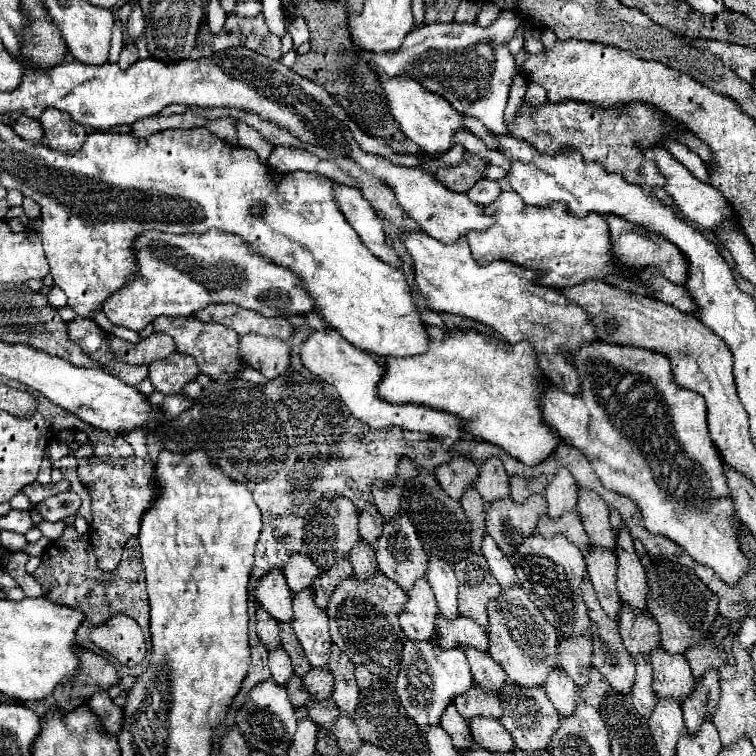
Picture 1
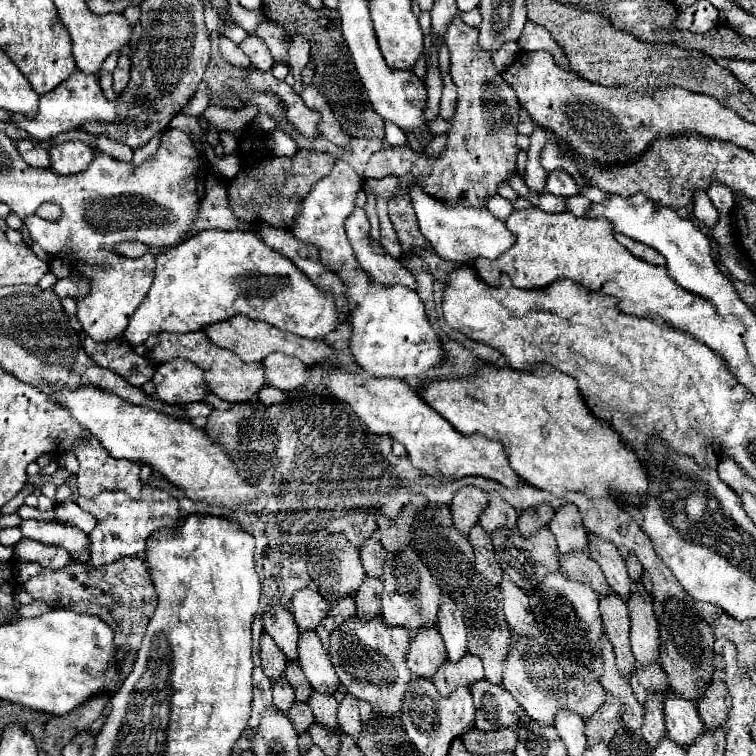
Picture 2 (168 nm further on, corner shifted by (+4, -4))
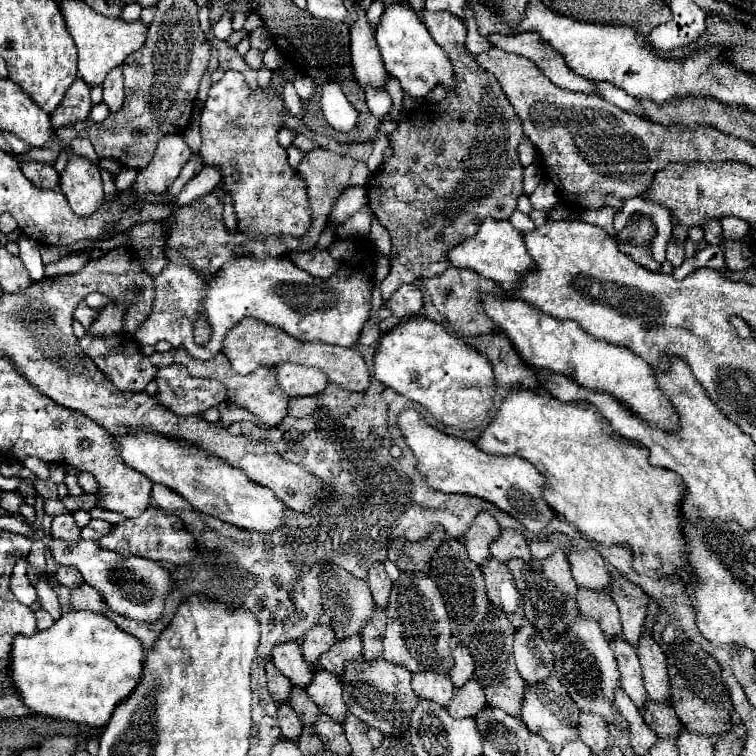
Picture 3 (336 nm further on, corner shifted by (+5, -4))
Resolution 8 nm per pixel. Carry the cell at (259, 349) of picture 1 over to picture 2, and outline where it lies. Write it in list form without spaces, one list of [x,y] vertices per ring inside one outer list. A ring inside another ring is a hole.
[[[277,352],[277,354],[269,354],[261,364],[265,370],[267,382],[279,390],[285,390],[285,392],[297,390],[309,380],[309,372],[299,358]]]

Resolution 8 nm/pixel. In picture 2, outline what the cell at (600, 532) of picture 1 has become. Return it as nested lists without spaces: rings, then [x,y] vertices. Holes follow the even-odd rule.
[[[587,534],[587,552],[589,556],[601,566],[607,584],[611,586],[611,590],[623,598],[629,596],[631,592],[631,578],[627,574],[625,568],[625,560],[621,558],[617,546],[609,540],[603,540],[597,534]]]

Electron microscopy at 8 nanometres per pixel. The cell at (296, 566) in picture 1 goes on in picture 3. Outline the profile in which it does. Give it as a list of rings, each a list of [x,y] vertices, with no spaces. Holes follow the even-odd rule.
[[[326,624],[314,626],[314,628],[306,634],[304,644],[302,644],[304,660],[306,660],[308,664],[318,664],[320,656],[322,656],[324,652],[328,652],[334,642],[336,642],[336,638],[334,638],[334,632],[332,632],[330,626],[326,626]]]

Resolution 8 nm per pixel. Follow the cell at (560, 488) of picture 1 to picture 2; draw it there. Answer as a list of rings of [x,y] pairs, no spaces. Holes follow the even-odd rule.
[[[573,504],[557,508],[549,522],[549,528],[555,534],[559,552],[567,554],[573,550],[587,550],[587,532],[581,522],[579,510]]]

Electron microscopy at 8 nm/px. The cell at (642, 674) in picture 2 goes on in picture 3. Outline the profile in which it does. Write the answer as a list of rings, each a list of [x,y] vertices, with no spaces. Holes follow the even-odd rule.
[[[650,700],[644,710],[644,722],[656,732],[656,736],[668,738],[668,740],[676,740],[676,736],[680,734],[680,726],[682,726],[670,704],[656,706]]]

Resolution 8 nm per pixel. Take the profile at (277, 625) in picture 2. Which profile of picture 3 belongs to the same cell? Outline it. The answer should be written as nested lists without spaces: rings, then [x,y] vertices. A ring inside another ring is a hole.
[[[294,642],[276,646],[272,654],[272,662],[292,682],[292,686],[308,688],[308,684],[312,682],[312,666],[304,660],[300,646]]]

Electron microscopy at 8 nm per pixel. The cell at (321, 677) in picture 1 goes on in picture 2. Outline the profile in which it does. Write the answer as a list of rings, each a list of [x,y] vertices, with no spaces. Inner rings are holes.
[[[313,690],[309,702],[307,702],[315,714],[315,720],[325,724],[327,728],[337,728],[337,700],[331,694],[321,694]]]

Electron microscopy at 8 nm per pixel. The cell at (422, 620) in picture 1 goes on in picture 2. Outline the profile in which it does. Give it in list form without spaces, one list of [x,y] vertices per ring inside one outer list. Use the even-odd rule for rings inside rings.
[[[419,626],[415,636],[409,640],[407,650],[407,666],[415,676],[433,678],[433,672],[437,670],[437,664],[447,658],[445,644],[441,640],[441,634],[437,632],[437,626]]]

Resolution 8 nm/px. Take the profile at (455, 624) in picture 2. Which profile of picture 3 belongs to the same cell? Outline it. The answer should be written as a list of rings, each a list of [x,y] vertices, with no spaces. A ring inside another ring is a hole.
[[[460,642],[454,644],[452,656],[454,656],[456,664],[450,672],[450,680],[452,680],[454,688],[462,688],[474,676],[474,662],[472,662],[472,656],[470,656],[468,648],[464,648],[464,644],[460,644]]]

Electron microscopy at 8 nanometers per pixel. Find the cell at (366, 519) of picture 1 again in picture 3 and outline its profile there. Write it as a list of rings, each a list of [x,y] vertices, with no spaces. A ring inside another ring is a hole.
[[[374,564],[368,572],[368,586],[370,586],[370,592],[374,596],[374,602],[380,606],[380,608],[386,608],[388,604],[388,594],[392,590],[392,582],[384,570],[382,564]]]

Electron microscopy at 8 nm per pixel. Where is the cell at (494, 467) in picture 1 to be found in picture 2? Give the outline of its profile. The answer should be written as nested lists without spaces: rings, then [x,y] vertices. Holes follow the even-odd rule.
[[[489,490],[489,504],[485,506],[485,510],[481,512],[481,518],[479,522],[483,524],[483,528],[491,534],[495,528],[499,526],[507,526],[507,528],[513,528],[515,522],[517,522],[517,510],[507,504],[497,490]]]

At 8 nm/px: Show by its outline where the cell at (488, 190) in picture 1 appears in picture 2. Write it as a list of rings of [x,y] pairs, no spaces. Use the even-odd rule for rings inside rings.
[[[499,194],[489,196],[489,200],[485,200],[485,208],[487,208],[495,218],[499,218],[499,220],[505,220],[505,216],[509,216],[509,212],[513,210],[511,202],[505,200],[505,198],[499,196]]]

